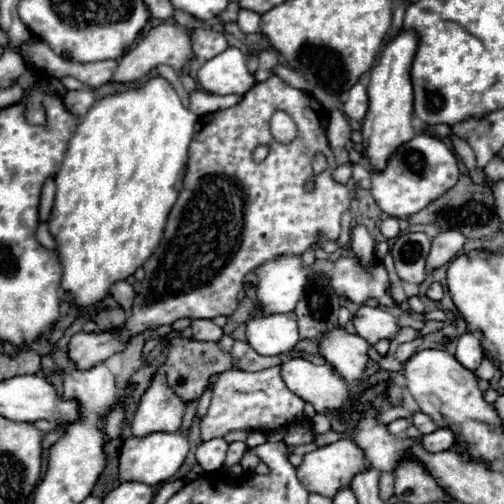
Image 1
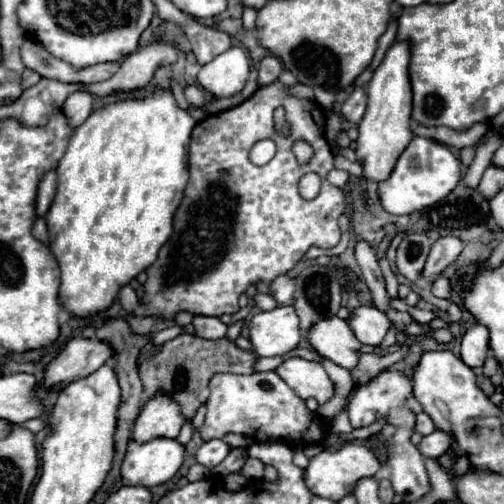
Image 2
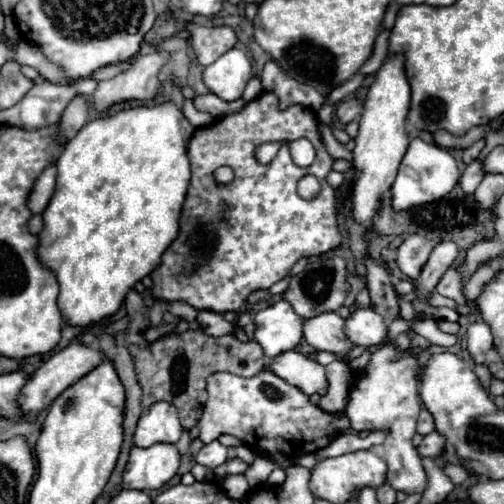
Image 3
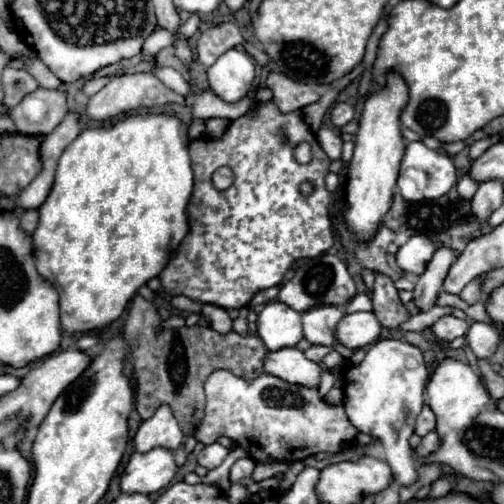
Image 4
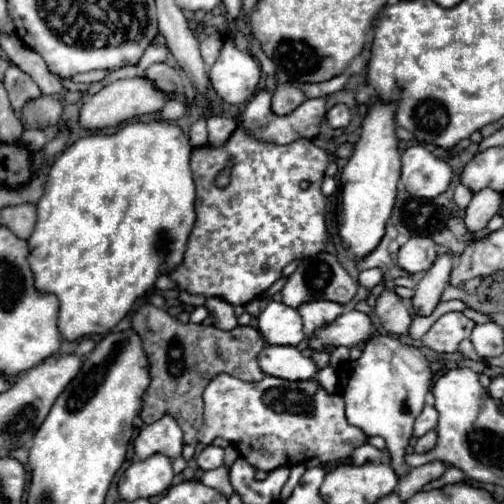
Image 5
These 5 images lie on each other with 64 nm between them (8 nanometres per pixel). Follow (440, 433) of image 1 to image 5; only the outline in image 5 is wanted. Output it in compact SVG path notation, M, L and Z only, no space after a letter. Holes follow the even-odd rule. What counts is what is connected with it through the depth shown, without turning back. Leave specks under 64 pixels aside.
M434 430L426 432L422 438L418 438L418 442L416 442L416 446L414 446L414 452L422 454L422 452L432 450L432 448L436 446L436 440L438 440L438 436L436 436L436 432L434 432Z

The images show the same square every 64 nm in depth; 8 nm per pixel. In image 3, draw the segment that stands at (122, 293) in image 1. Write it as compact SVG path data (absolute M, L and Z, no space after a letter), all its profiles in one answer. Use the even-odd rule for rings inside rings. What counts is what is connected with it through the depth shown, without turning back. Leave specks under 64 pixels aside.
M130 290L124 304L130 318L130 324L124 332L124 346L130 350L132 360L136 364L136 376L142 386L142 412L148 412L152 404L166 400L178 410L182 428L190 430L192 426L196 426L196 422L202 416L206 404L206 378L212 372L226 370L236 376L250 378L266 368L268 360L260 344L256 340L240 342L234 334L216 338L206 334L202 328L196 328L196 330L186 330L182 334L170 332L158 338L156 342L148 342L144 338L144 332L148 330L150 318L142 296L136 290Z

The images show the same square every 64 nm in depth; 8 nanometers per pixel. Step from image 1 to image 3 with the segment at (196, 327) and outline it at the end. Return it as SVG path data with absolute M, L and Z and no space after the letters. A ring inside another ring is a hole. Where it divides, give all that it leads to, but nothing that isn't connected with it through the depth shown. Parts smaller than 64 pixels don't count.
M200 310L196 320L202 326L202 330L208 332L208 334L212 334L212 336L224 336L224 334L230 334L232 332L232 324L220 312Z

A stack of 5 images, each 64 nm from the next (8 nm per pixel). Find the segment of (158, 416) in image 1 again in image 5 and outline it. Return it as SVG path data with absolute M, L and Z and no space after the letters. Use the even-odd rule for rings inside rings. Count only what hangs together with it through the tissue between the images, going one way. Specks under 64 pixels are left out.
M164 416L158 422L144 426L134 440L134 452L138 460L146 460L154 454L178 458L182 454L182 430L172 416Z

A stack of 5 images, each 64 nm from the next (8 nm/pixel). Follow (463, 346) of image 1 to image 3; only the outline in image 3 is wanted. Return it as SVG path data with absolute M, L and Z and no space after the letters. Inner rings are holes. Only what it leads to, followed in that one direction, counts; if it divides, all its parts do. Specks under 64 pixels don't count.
M486 322L470 324L470 328L466 332L466 340L468 340L468 352L474 356L476 364L482 364L484 352L494 348L494 336Z

